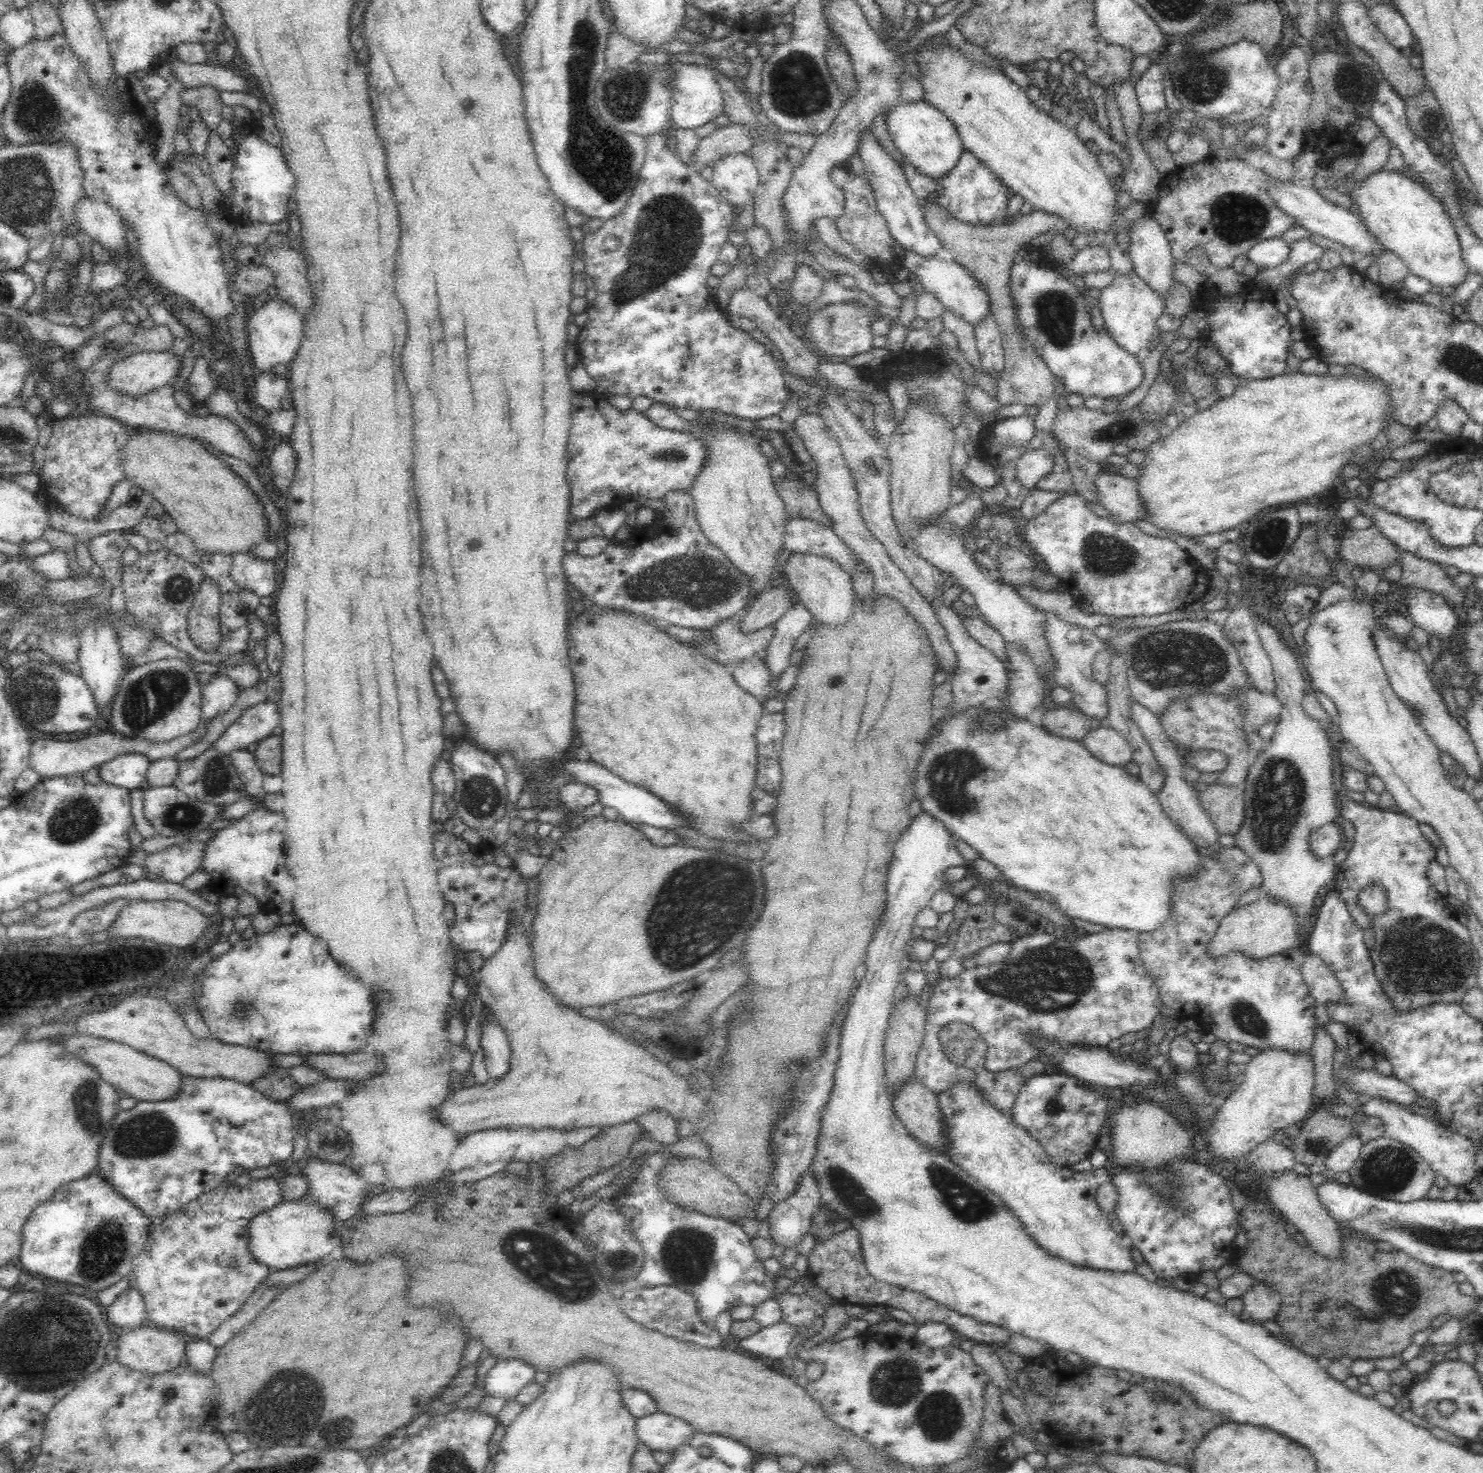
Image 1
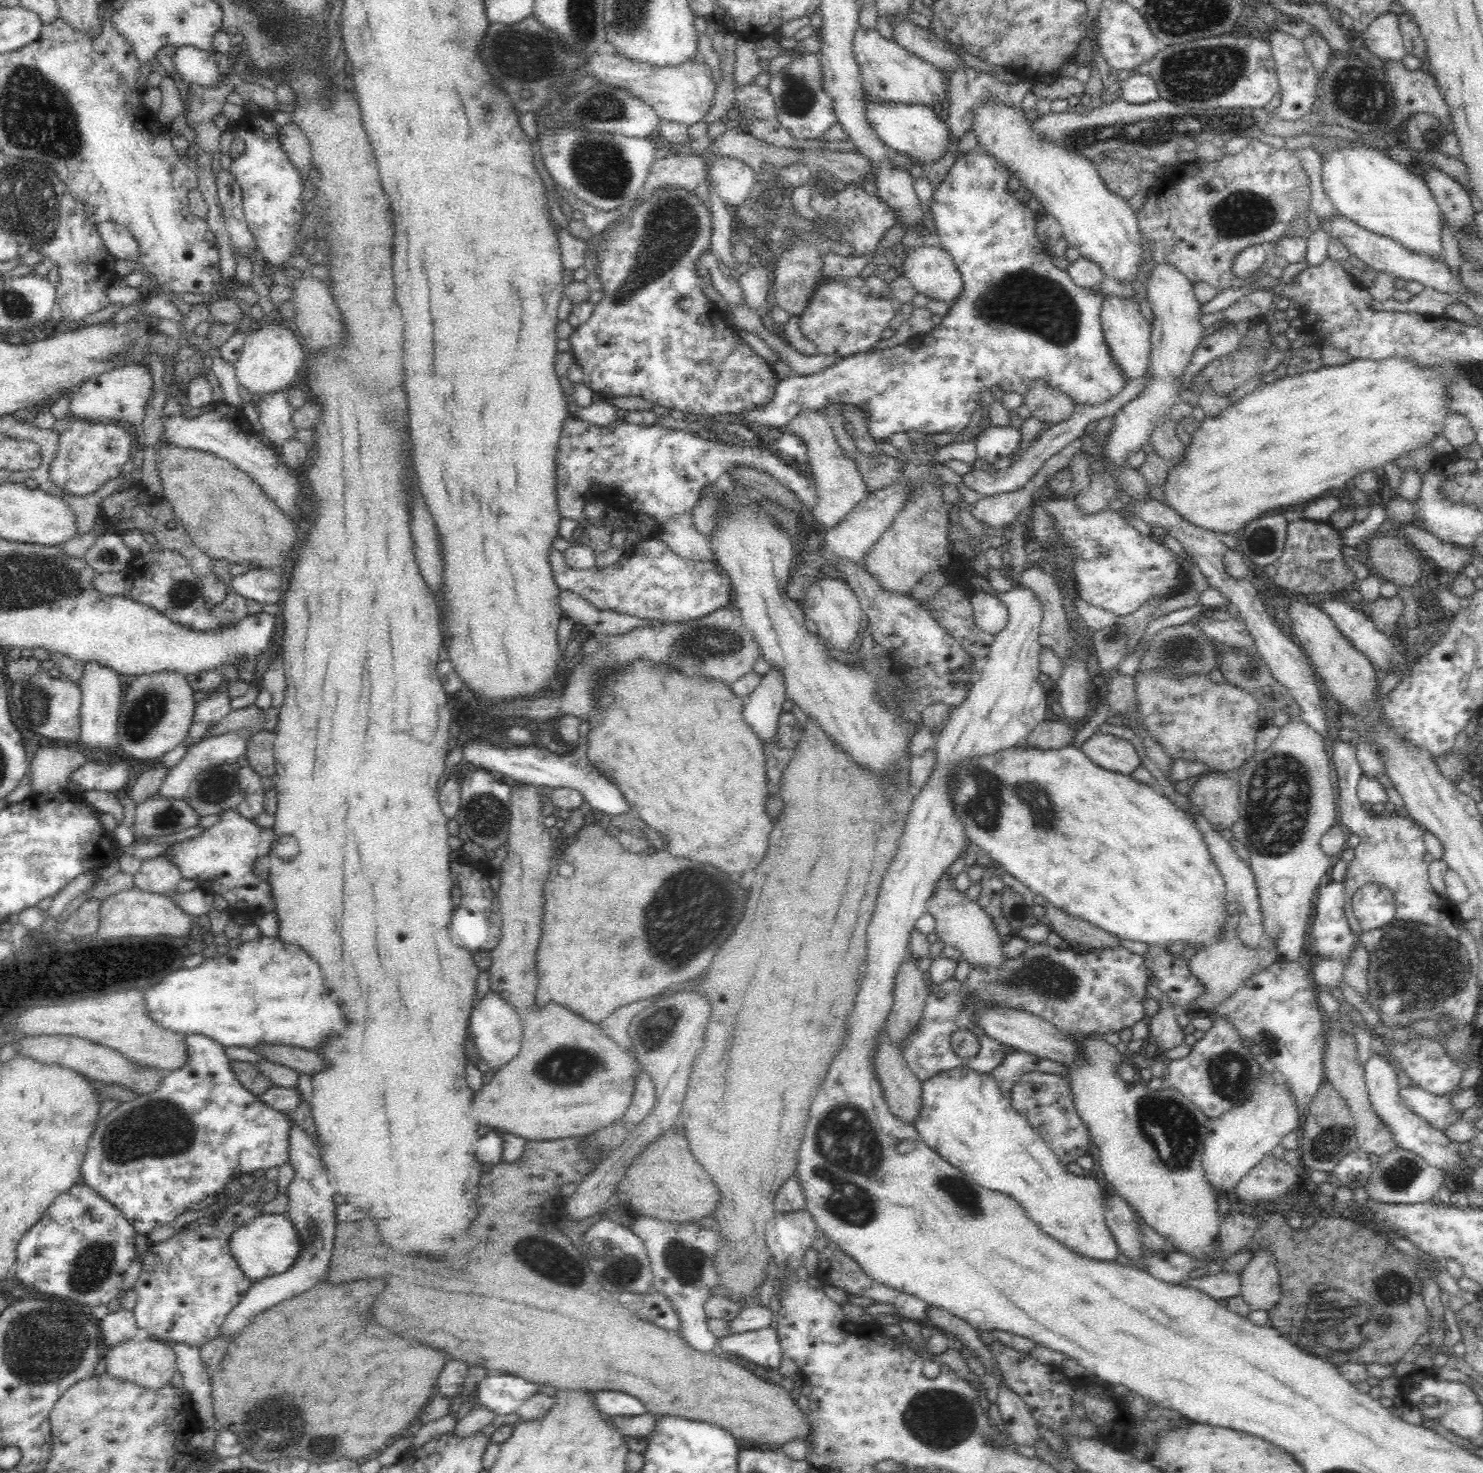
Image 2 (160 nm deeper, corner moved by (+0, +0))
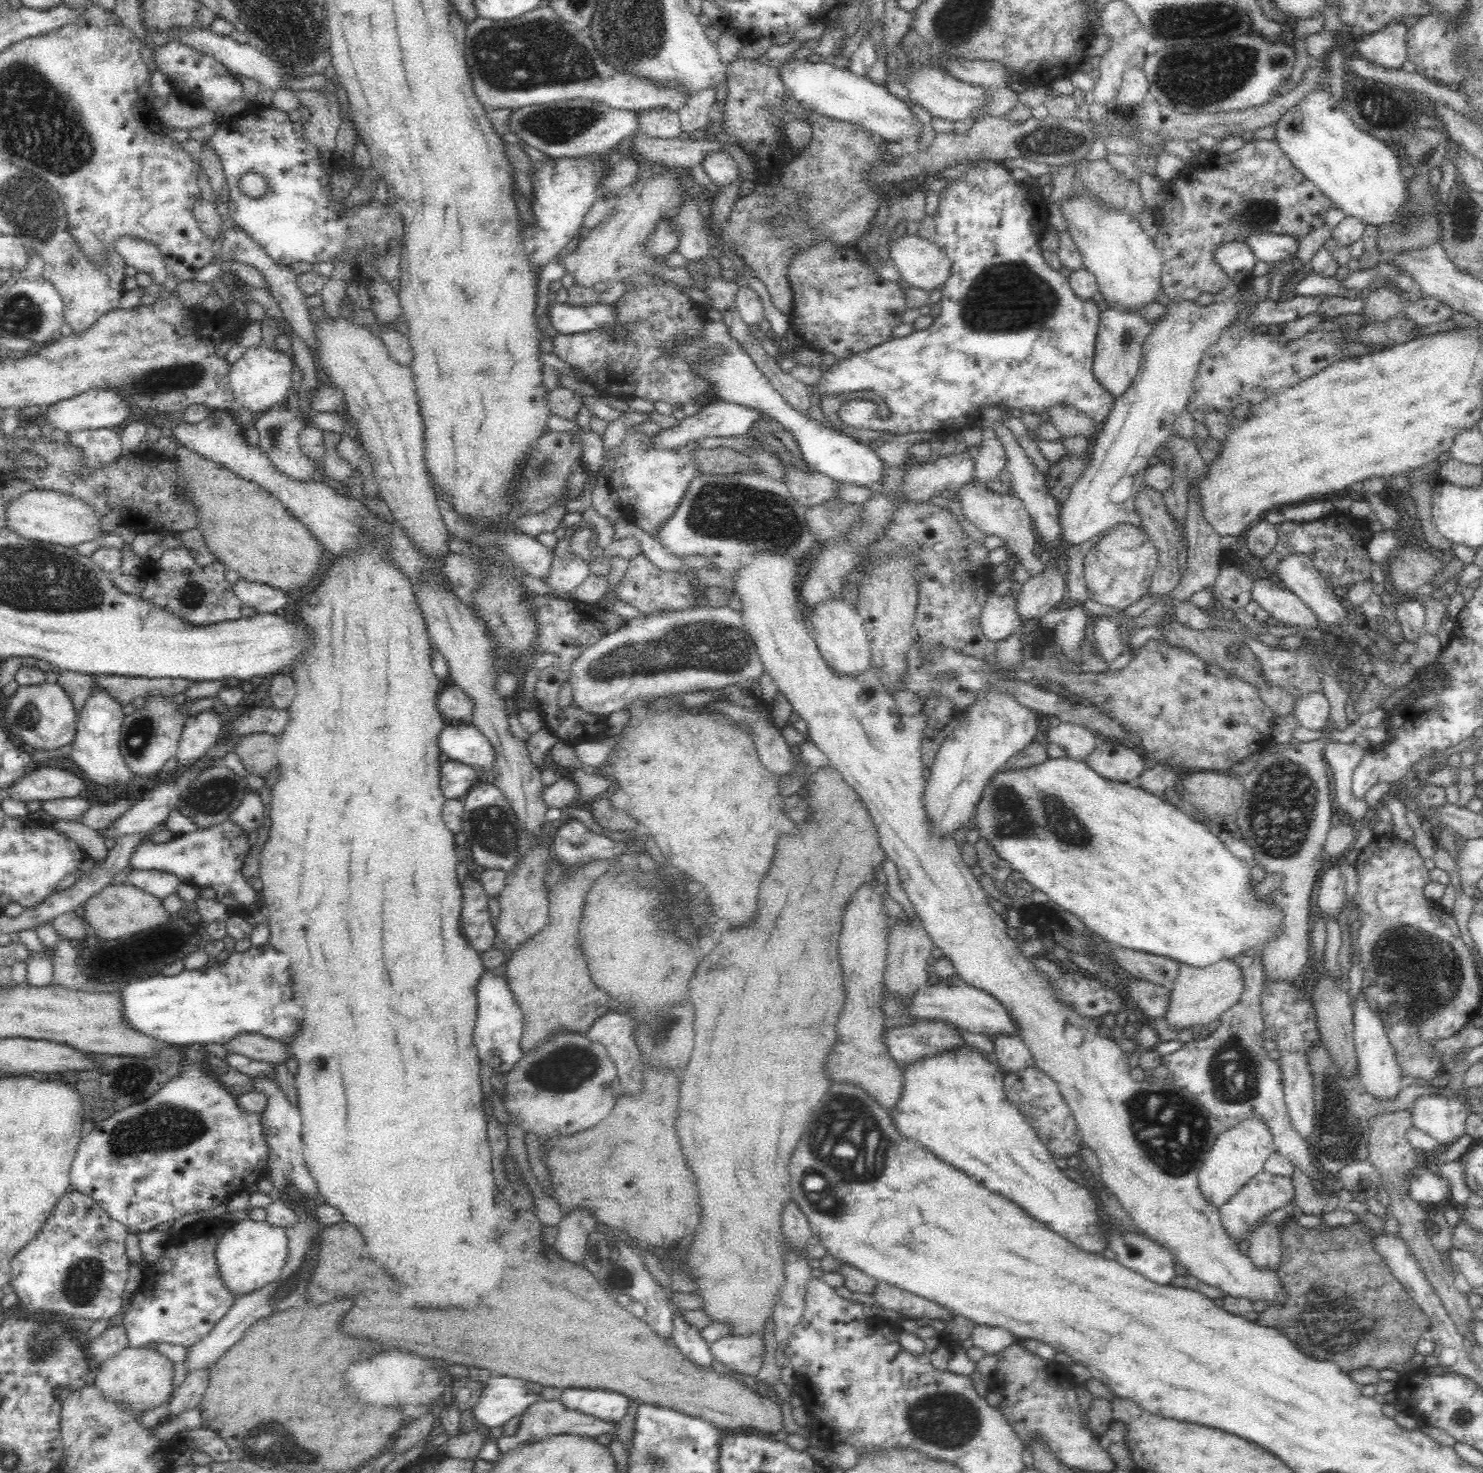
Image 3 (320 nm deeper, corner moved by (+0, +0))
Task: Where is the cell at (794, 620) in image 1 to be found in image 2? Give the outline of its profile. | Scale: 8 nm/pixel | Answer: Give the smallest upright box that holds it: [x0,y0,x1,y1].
[743,669,788,745]

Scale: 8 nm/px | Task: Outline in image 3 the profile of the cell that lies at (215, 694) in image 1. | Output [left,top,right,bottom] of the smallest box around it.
[175,710,222,769]

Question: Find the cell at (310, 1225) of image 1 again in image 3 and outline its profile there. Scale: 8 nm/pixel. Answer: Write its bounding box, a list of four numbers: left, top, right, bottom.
[214,1219,288,1297]

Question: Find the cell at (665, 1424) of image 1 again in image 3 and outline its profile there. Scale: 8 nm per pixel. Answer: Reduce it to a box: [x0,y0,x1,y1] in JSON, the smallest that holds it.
[497,1400,616,1457]

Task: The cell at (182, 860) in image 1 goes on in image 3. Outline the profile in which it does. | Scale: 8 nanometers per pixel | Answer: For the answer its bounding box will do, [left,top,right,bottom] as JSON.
[123,870,181,900]

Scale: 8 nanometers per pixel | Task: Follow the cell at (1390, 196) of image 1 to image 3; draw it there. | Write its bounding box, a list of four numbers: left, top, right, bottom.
[1274,89,1406,227]

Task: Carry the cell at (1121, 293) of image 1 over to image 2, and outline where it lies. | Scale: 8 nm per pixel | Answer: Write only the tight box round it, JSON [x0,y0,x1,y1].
[1099,296,1150,380]

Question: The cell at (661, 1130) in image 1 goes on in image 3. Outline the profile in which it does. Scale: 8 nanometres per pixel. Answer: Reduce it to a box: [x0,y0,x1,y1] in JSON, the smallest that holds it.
[585,1010,642,1094]

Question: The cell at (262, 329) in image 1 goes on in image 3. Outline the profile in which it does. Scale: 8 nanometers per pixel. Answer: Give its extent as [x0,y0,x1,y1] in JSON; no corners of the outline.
[228,342,292,418]

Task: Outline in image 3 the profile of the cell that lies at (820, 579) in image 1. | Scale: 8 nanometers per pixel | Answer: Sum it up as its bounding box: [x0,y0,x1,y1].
[806,599,871,677]

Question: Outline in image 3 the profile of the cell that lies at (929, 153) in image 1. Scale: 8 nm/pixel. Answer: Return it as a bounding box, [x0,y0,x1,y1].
[777,58,920,140]

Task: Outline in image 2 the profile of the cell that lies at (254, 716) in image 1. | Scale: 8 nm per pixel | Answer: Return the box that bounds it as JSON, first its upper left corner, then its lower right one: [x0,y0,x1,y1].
[156,732,251,799]

